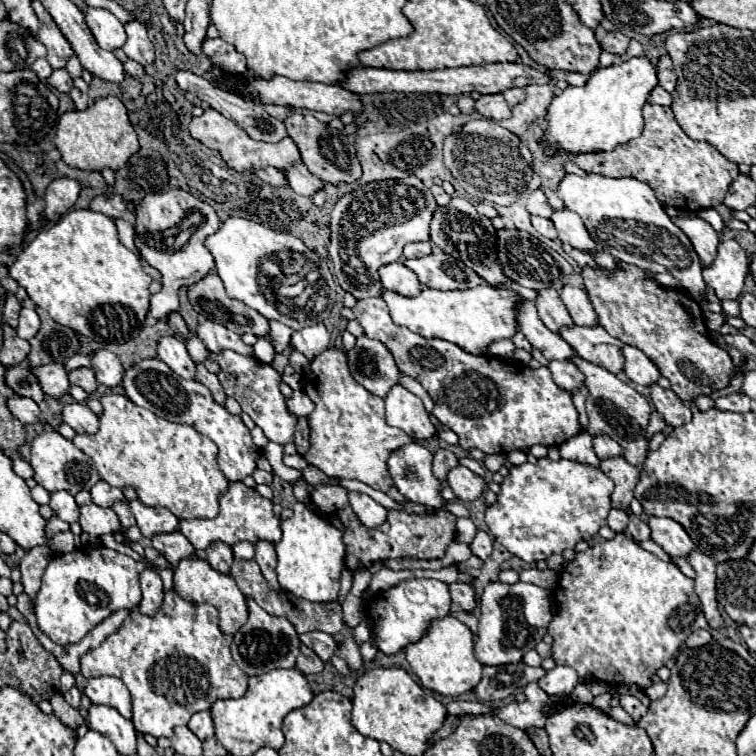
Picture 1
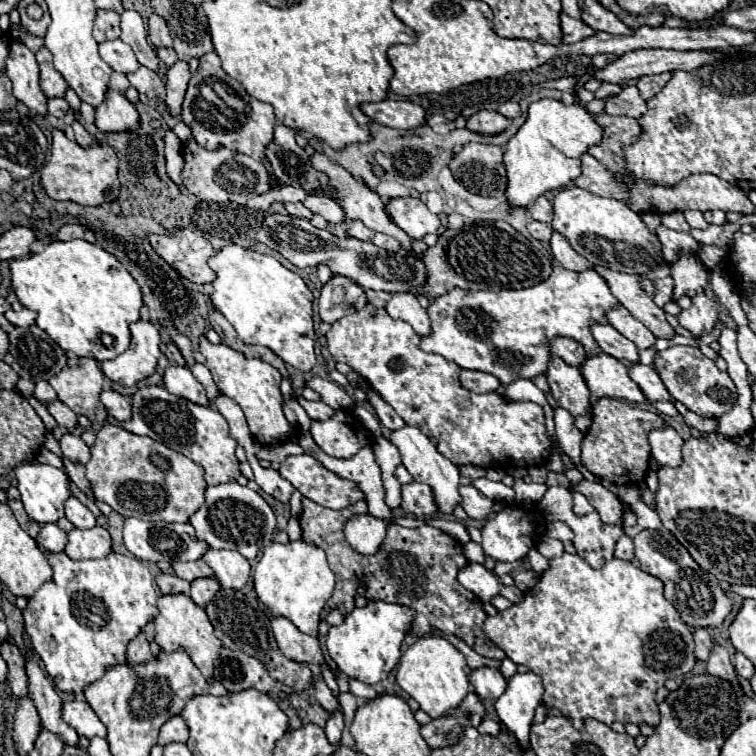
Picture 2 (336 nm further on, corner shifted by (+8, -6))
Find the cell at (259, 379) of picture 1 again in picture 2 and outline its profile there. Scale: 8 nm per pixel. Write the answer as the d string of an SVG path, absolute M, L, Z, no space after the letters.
M293 455L293 457L287 457L287 459L281 463L279 473L281 473L303 497L307 497L307 499L311 499L311 501L315 501L315 503L319 503L319 505L323 505L323 507L327 507L327 509L339 511L339 509L345 509L345 507L349 507L349 505L353 505L353 503L365 499L365 493L363 493L353 481L343 479L343 477L335 475L333 471L325 469L325 467L323 467L315 457L311 457L311 455Z

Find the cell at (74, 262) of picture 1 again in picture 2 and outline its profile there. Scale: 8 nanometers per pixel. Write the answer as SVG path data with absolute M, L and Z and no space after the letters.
M83 239L53 241L41 253L11 261L11 283L19 303L37 313L37 327L41 327L63 351L71 351L77 357L93 357L95 361L107 361L117 357L129 347L129 325L139 319L143 297L137 281L129 271L101 247Z

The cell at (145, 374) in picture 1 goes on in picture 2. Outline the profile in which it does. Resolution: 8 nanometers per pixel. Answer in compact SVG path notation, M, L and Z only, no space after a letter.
M145 387L133 395L133 419L121 423L121 427L135 435L147 435L173 451L183 453L191 461L205 469L207 485L221 485L237 481L241 475L239 461L235 457L237 441L229 435L229 425L225 417L213 407L201 407L169 393L165 387Z

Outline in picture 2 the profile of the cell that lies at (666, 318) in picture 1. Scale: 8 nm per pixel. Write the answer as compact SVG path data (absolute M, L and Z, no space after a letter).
M675 345L669 347L655 357L655 369L661 375L665 387L669 389L671 397L675 401L681 401L689 411L701 415L701 417L715 417L719 419L727 411L733 409L737 401L737 389L735 383L729 379L727 373L719 371L711 359L707 359L699 349L695 347L683 347Z

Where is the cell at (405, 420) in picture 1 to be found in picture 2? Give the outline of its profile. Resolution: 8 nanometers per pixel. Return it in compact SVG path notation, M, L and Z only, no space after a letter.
M405 425L399 431L391 433L391 443L399 449L401 461L407 467L407 471L413 475L413 481L421 481L425 485L429 485L433 489L433 497L437 503L437 509L445 515L451 515L453 509L461 503L461 495L459 495L459 469L447 459L443 457L437 447L429 441L427 435L423 435L417 427Z

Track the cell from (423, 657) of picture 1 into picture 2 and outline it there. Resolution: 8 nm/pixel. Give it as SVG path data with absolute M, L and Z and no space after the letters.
M427 635L417 639L399 659L397 667L397 685L413 697L419 707L429 713L433 719L449 713L451 709L459 707L459 703L469 693L469 667L465 657L443 637Z

